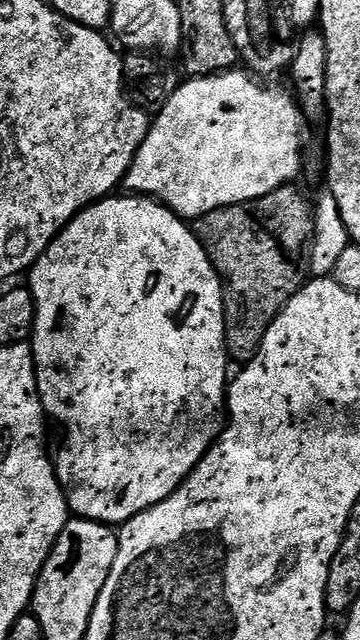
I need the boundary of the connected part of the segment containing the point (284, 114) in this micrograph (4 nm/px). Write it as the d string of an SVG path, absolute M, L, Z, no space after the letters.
M232 68L223 71L221 74L188 77L186 81L179 85L177 92L173 92L170 100L158 107L151 123L151 130L145 136L145 140L141 144L129 172L123 177L122 185L124 187L128 186L131 189L128 191L132 195L154 198L162 206L168 206L180 218L194 220L200 218L202 214L213 212L217 208L225 208L233 204L257 200L261 196L269 196L269 192L294 183L296 181L295 177L299 174L299 169L303 166L303 122L305 123L305 115L300 110L298 101L290 89L282 90L279 86L262 86L259 82L262 81L256 80L243 68Z

